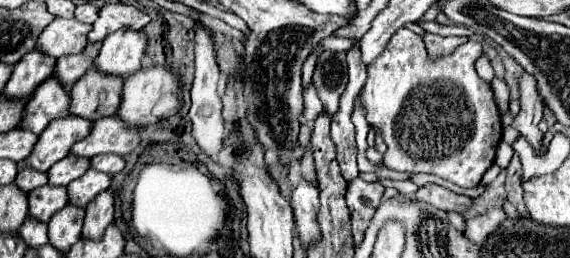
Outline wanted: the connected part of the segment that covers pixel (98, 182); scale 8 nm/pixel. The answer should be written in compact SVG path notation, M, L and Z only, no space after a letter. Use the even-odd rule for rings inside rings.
M89 169L83 177L71 181L67 185L67 197L69 197L69 205L77 205L77 207L87 207L87 203L101 191L105 191L111 183L111 175L99 173Z

